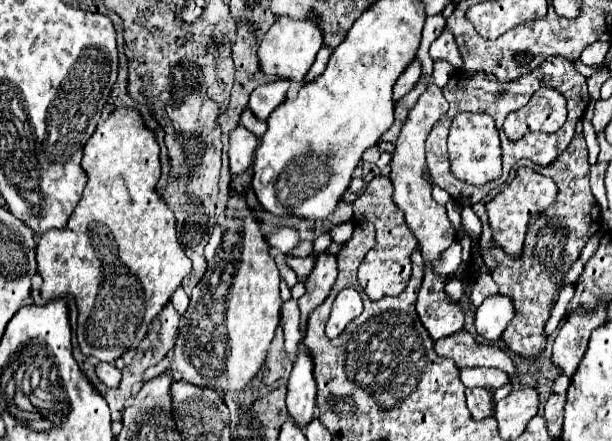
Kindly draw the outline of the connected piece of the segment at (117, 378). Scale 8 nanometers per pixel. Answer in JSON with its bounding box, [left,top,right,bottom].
[97,362,121,388]

